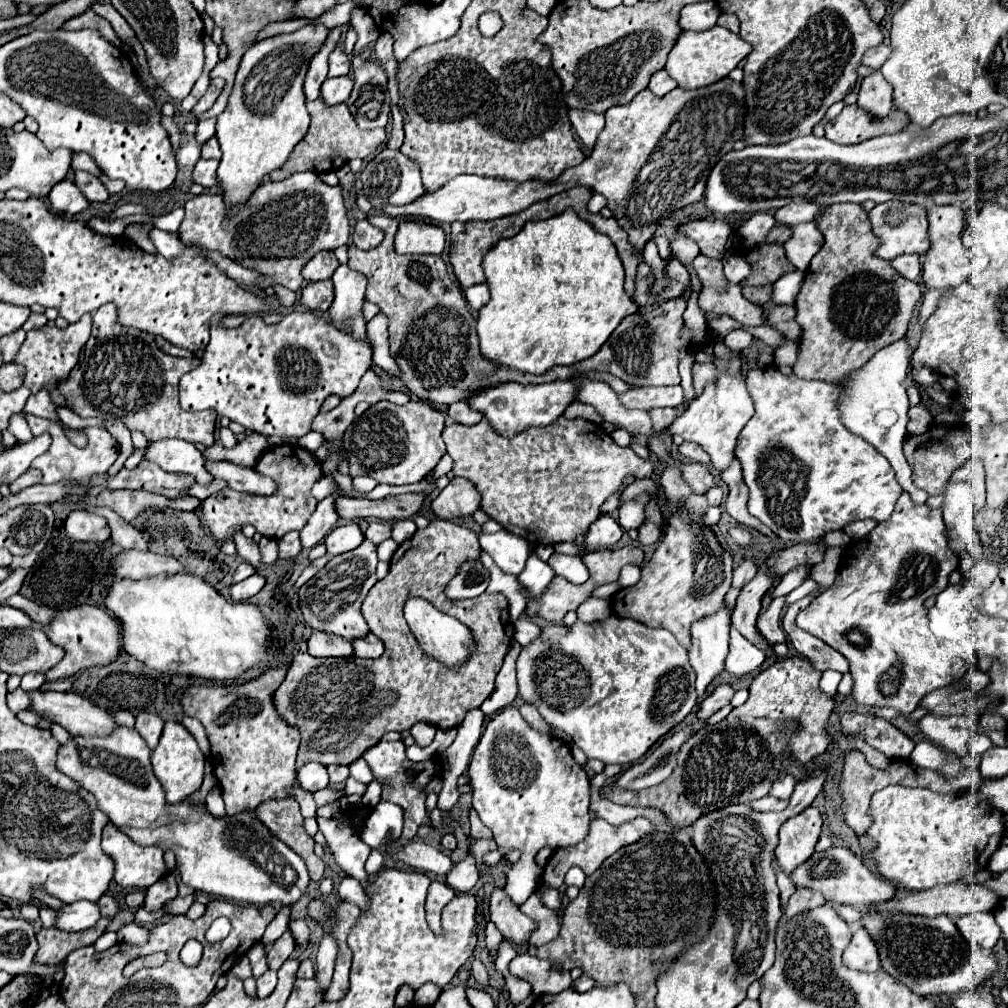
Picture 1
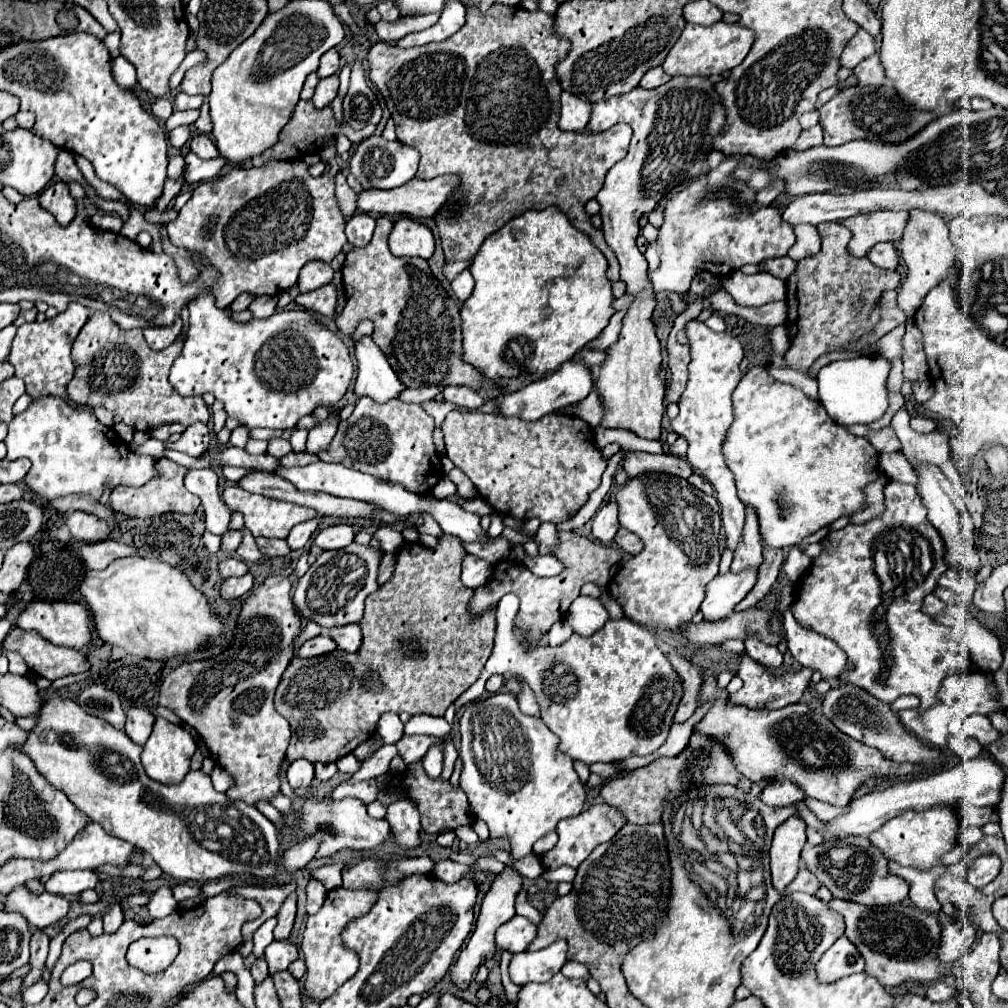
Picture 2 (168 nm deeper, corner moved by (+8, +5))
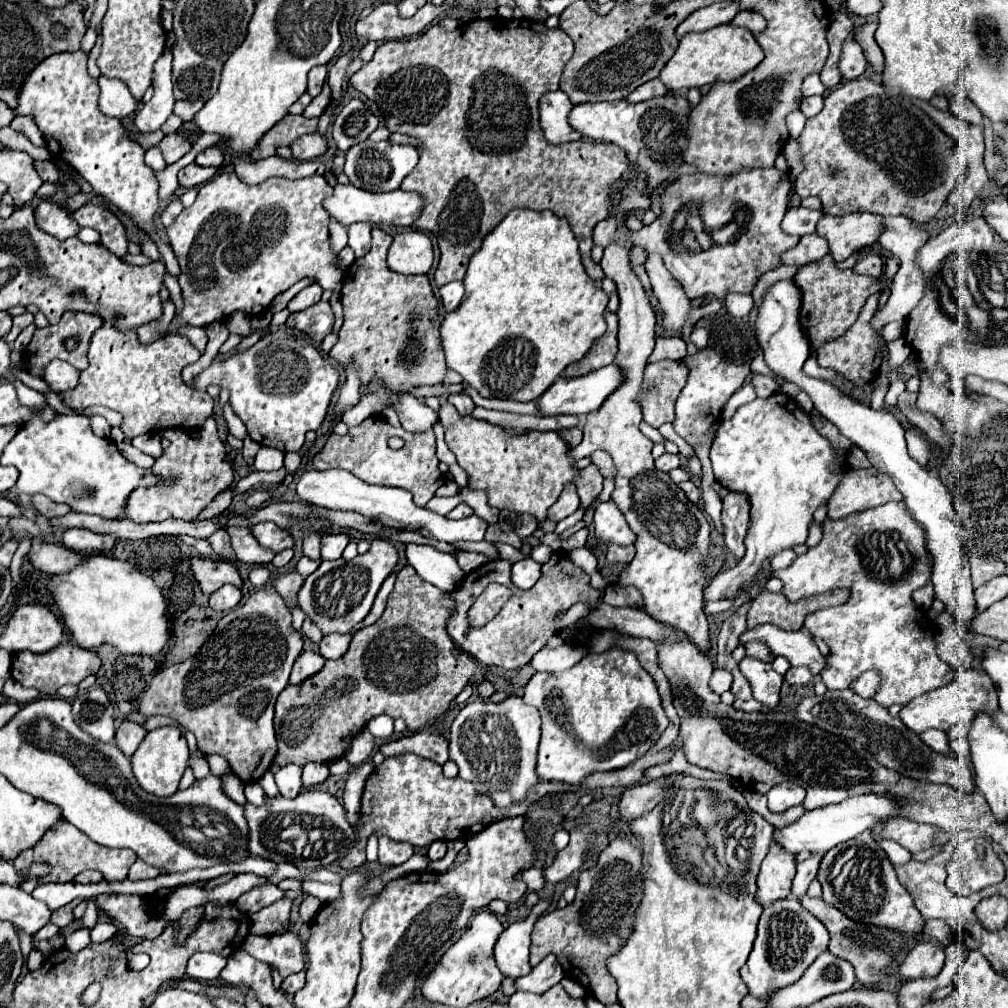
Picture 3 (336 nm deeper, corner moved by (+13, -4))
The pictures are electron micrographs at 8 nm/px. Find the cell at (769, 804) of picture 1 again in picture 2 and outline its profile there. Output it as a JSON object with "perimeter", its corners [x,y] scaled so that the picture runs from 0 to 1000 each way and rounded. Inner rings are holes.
{"perimeter":[[[765,775],[753,789],[753,793],[763,801],[779,801],[799,793],[797,785],[783,775]]]}

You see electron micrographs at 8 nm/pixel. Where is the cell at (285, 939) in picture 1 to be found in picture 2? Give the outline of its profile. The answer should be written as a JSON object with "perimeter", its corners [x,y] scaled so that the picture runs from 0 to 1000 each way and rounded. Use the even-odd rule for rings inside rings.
{"perimeter":[[[257,949],[257,951],[253,951],[253,955],[251,955],[251,959],[249,959],[249,965],[251,965],[251,971],[257,975],[261,969],[265,969],[267,967],[267,963],[265,963],[265,951],[263,949]]]}

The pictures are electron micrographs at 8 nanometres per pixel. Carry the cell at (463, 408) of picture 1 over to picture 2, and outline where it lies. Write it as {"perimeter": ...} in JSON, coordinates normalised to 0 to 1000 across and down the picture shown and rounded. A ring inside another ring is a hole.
{"perimeter":[[[441,384],[439,396],[449,402],[463,404],[463,406],[475,406],[481,398],[477,390],[471,390],[469,386],[463,386],[463,384]]]}

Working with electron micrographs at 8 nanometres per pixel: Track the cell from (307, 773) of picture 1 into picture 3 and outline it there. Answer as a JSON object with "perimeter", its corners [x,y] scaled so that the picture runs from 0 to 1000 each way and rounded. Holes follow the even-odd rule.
{"perimeter":[[[294,758],[280,760],[272,768],[272,774],[274,774],[274,780],[276,780],[278,788],[284,790],[284,792],[292,792],[294,788],[298,788],[298,782],[300,782],[298,770],[300,770],[300,762],[298,760],[294,760]]]}

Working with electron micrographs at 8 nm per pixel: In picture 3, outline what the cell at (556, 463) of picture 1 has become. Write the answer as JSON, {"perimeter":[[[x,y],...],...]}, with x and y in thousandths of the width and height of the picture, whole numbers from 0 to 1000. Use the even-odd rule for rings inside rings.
{"perimeter":[[[438,399],[435,413],[442,429],[444,444],[466,472],[464,482],[482,486],[484,500],[494,506],[502,504],[512,510],[528,510],[532,516],[540,516],[544,504],[554,496],[558,482],[569,478],[573,472],[573,466],[567,464],[569,456],[563,452],[563,442],[554,429],[520,429],[516,433],[506,433],[496,423],[468,413],[456,413],[444,399]]]}

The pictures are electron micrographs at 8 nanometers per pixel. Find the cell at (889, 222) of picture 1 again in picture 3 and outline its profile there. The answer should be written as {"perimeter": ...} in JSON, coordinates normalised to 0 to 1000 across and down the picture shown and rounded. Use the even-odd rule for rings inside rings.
{"perimeter":[[[847,210],[839,214],[817,212],[810,224],[810,230],[821,238],[823,252],[829,260],[835,260],[845,250],[867,242],[873,228],[875,214],[865,210]]]}

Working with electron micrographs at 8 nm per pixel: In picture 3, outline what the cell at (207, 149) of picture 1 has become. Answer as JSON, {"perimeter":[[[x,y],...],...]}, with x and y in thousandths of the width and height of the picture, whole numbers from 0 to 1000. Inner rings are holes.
{"perimeter":[[[210,145],[202,151],[198,151],[194,157],[194,163],[198,163],[198,165],[214,165],[216,167],[216,165],[220,165],[220,161],[222,161],[222,151],[216,145]]]}

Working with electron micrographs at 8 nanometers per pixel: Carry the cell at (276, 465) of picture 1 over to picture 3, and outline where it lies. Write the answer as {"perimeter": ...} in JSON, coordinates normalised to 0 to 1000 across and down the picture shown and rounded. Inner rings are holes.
{"perimeter":[[[258,518],[254,522],[250,522],[250,528],[254,532],[254,536],[268,544],[270,548],[280,548],[284,544],[292,542],[292,534],[278,522],[274,522],[272,518]]]}

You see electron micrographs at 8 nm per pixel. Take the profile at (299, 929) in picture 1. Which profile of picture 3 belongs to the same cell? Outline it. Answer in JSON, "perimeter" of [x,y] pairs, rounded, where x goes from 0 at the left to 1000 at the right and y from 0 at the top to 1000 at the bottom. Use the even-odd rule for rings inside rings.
{"perimeter":[[[278,891],[272,897],[260,901],[254,907],[248,907],[248,927],[256,927],[256,929],[264,929],[264,927],[274,927],[274,925],[282,925],[282,919],[288,913],[288,901],[290,901],[290,893],[288,891]]]}

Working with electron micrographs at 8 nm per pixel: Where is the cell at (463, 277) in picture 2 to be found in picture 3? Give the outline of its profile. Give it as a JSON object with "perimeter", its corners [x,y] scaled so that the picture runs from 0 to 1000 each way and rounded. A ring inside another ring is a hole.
{"perimeter":[[[446,280],[442,284],[437,286],[437,296],[438,296],[438,304],[440,308],[450,308],[454,306],[454,302],[458,300],[458,294],[460,294],[460,284],[458,280]]]}

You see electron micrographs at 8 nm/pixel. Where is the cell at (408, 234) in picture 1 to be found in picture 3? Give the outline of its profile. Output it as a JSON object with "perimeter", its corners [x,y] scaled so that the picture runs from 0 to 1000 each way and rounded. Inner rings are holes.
{"perimeter":[[[417,228],[391,234],[385,248],[385,266],[395,272],[423,272],[429,264],[429,240]]]}

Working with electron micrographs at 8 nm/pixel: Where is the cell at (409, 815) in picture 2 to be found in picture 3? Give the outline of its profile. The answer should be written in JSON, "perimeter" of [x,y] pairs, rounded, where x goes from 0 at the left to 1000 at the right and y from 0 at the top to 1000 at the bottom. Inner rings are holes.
{"perimeter":[[[375,829],[375,847],[375,855],[379,859],[395,859],[411,847],[411,841],[405,835],[393,835],[389,831]]]}

